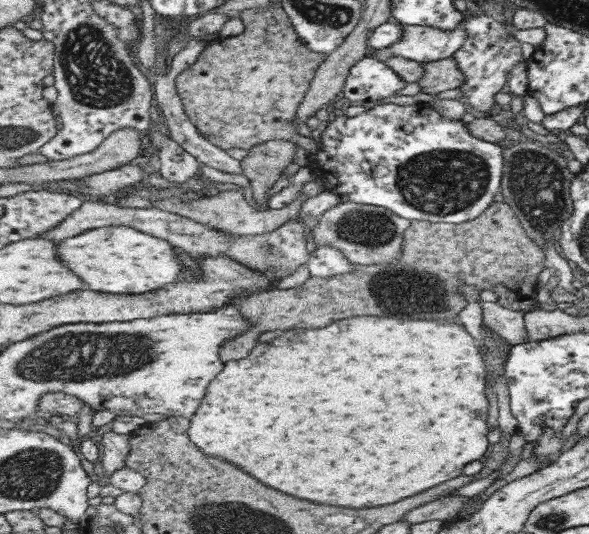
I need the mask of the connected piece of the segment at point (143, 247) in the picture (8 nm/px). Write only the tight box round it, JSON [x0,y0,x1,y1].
[59,226,186,293]

